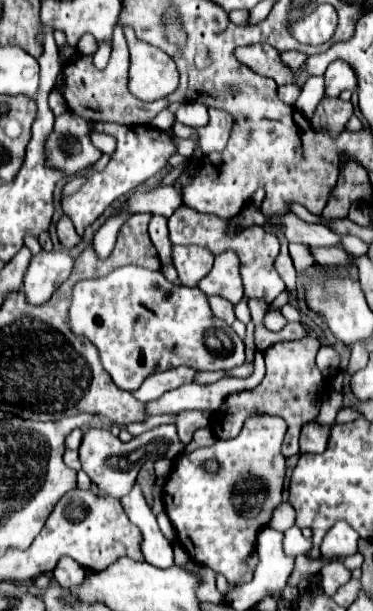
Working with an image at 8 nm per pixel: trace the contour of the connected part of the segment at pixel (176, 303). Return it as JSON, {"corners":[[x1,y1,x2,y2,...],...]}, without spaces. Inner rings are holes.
{"corners":[[124,265,100,279,80,281,72,289,72,303,68,309,70,331,78,337,86,337,100,351,100,359,112,381,124,391,136,391,148,375,154,371,168,371,180,365,194,367,198,371,220,371,234,369,244,363,244,341,234,333,234,329,214,317,206,295,198,287,174,285,164,279,162,271,150,271,138,265]]}

